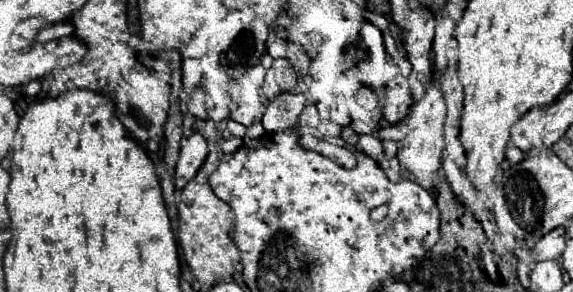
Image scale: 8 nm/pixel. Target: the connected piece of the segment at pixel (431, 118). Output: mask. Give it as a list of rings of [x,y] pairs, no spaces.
[[[430,85],[424,91],[424,95],[420,97],[420,101],[412,107],[412,113],[404,119],[404,123],[408,125],[410,131],[398,143],[398,157],[400,157],[402,167],[406,171],[414,173],[416,177],[426,177],[426,175],[434,173],[436,167],[440,165],[442,151],[444,151],[444,117],[446,117],[446,105],[444,105],[442,91],[434,85]]]

